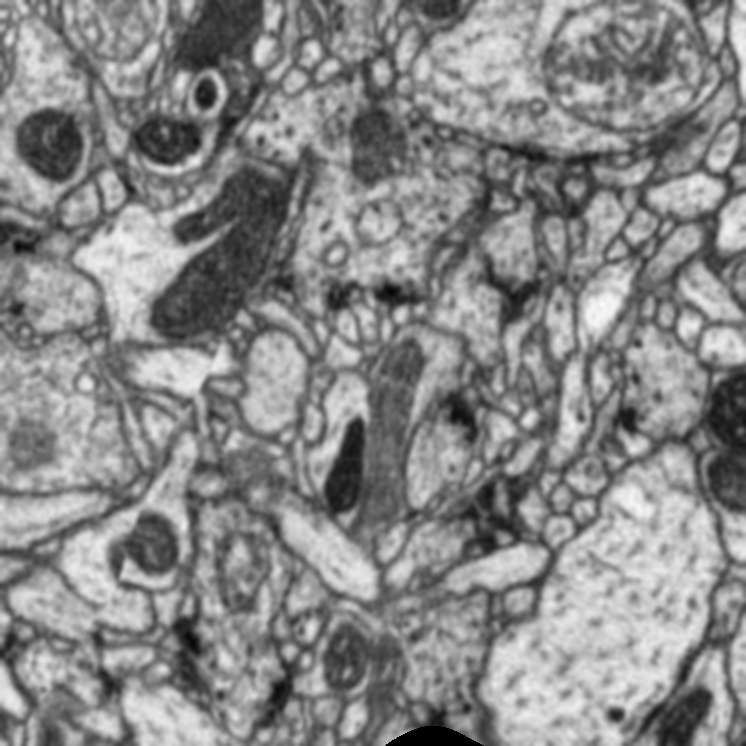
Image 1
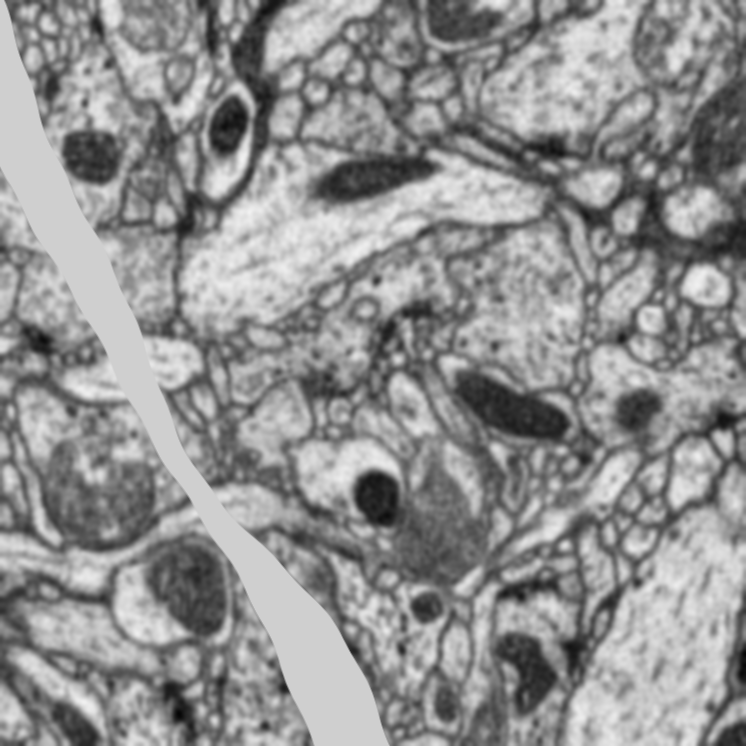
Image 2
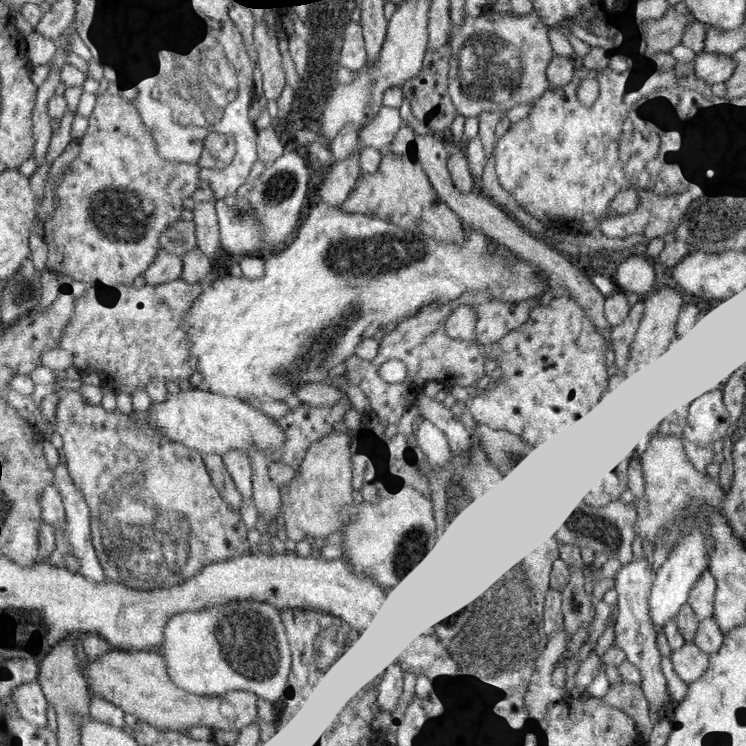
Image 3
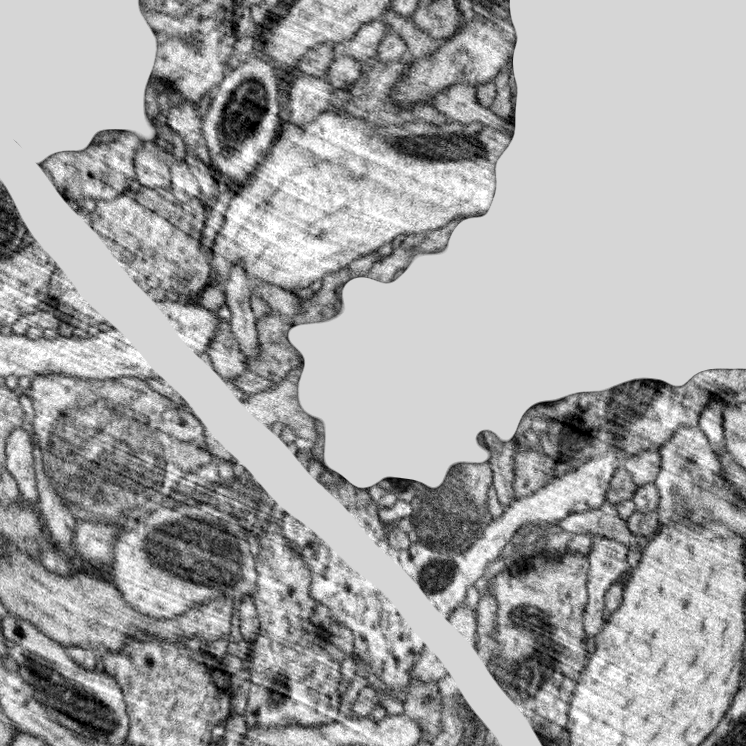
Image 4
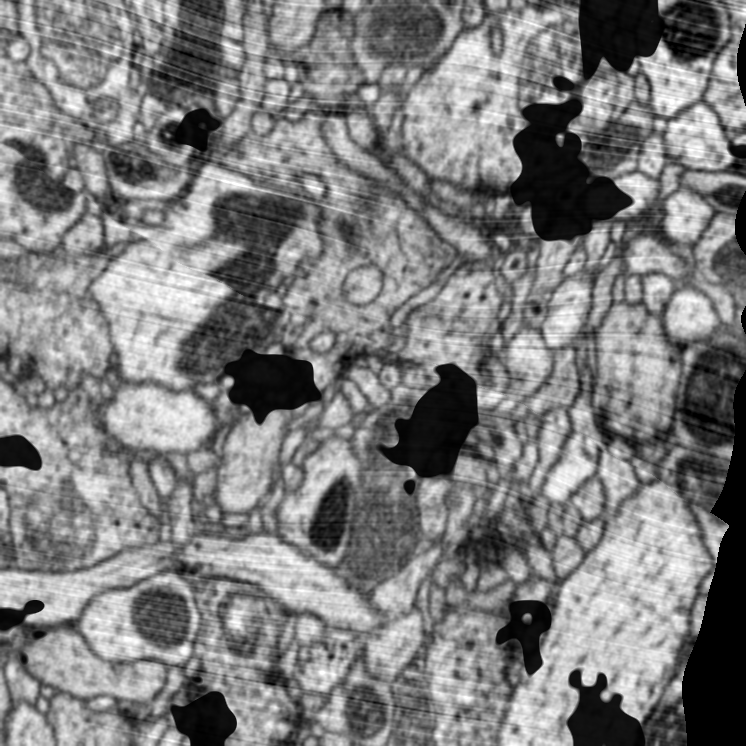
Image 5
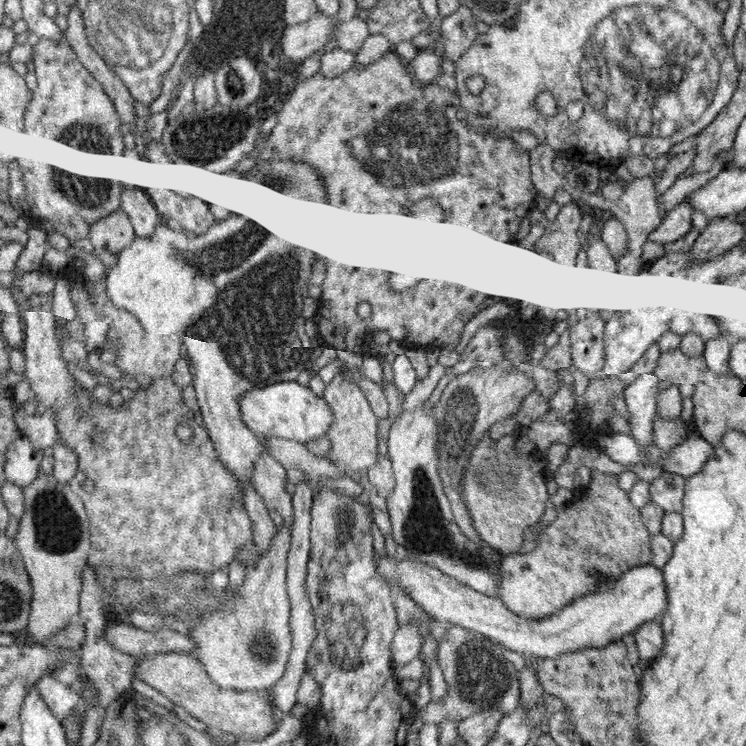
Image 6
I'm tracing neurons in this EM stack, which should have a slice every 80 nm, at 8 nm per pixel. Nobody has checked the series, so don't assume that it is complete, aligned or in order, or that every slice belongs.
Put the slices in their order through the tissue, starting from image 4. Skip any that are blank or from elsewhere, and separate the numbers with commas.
4, 2, 3, 5, 1, 6

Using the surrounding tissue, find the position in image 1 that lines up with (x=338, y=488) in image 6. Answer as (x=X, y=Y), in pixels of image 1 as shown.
(x=263, y=433)

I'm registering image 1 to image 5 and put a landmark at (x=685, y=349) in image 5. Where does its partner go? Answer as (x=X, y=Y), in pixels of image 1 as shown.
(x=711, y=375)

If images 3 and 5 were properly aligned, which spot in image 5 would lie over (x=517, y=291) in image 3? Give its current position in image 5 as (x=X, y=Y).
(x=415, y=260)

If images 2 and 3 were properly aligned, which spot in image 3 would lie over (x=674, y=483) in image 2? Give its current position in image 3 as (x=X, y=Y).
(x=717, y=613)

